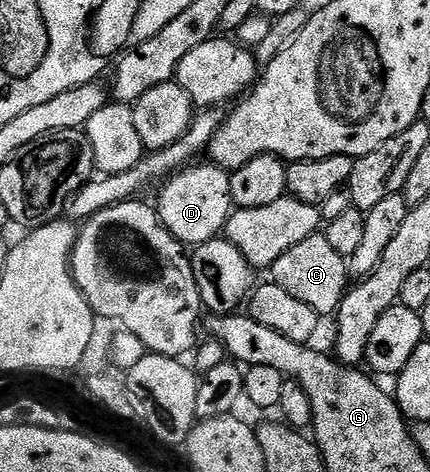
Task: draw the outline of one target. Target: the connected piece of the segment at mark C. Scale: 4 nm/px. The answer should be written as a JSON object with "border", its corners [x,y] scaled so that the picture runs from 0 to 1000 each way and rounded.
{"border":[[[751,492],[700,508],[700,517],[681,517],[681,525],[672,525],[672,534],[653,542],[653,551],[630,561],[626,581],[628,587],[640,587],[633,589],[637,604],[663,610],[672,627],[719,644],[719,653],[728,653],[747,669],[777,667],[812,612],[807,551],[770,523]]]}

